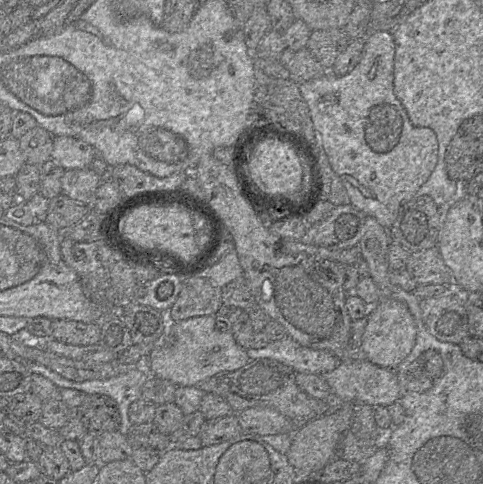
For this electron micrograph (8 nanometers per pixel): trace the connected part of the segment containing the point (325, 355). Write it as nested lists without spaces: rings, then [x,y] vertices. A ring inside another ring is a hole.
[[[290,337],[270,341],[263,348],[246,350],[249,359],[267,358],[291,367],[296,373],[323,374],[341,362],[334,354],[300,345]]]

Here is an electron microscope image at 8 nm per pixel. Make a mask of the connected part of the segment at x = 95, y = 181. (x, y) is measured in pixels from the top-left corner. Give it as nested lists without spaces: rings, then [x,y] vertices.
[[[91,168],[65,170],[62,177],[62,193],[71,200],[92,206],[101,177]]]

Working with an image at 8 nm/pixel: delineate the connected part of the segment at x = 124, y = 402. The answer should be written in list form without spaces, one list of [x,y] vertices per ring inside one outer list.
[[[117,356],[115,359],[115,362],[106,362],[106,363],[113,363],[114,367],[117,367],[116,376],[109,379],[105,379],[105,380],[90,380],[90,381],[84,381],[84,382],[70,381],[39,363],[27,363],[27,364],[28,364],[29,371],[31,374],[38,374],[47,378],[53,384],[55,384],[60,390],[61,389],[75,389],[75,390],[85,393],[86,395],[100,394],[100,395],[109,396],[112,399],[114,399],[118,404],[119,412],[120,412],[119,432],[127,436],[128,431],[132,425],[129,418],[130,405],[136,400],[142,398],[142,388],[145,382],[147,381],[147,379],[149,378],[150,374],[148,373],[144,365],[124,365],[124,364],[117,363]]]

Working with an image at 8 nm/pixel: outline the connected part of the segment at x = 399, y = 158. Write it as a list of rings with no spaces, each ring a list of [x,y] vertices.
[[[391,31],[370,32],[365,38],[362,57],[359,63],[349,73],[343,76],[336,76],[327,71],[318,78],[299,83],[299,90],[308,105],[313,126],[319,133],[321,144],[328,157],[331,168],[339,176],[347,191],[350,204],[365,216],[375,218],[378,223],[387,230],[394,224],[398,216],[399,208],[404,203],[411,200],[416,195],[419,188],[429,179],[438,161],[438,139],[435,132],[429,127],[415,126],[409,119],[402,103],[394,93],[394,55],[395,40]]]

